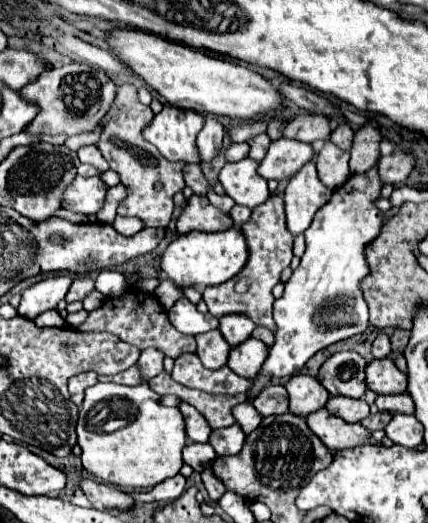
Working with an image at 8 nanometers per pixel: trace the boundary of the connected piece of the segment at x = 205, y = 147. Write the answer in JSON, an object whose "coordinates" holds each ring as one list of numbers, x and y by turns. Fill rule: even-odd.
{"coordinates":[[206,119,204,129,198,133,198,155,200,155,200,163,210,163,212,159,216,159,216,155,222,149,222,137,224,137,224,129,216,119]]}

